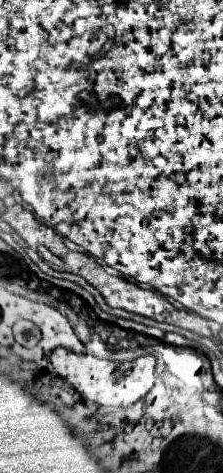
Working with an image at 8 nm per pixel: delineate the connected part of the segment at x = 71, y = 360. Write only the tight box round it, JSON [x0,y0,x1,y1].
[49,348,155,406]

